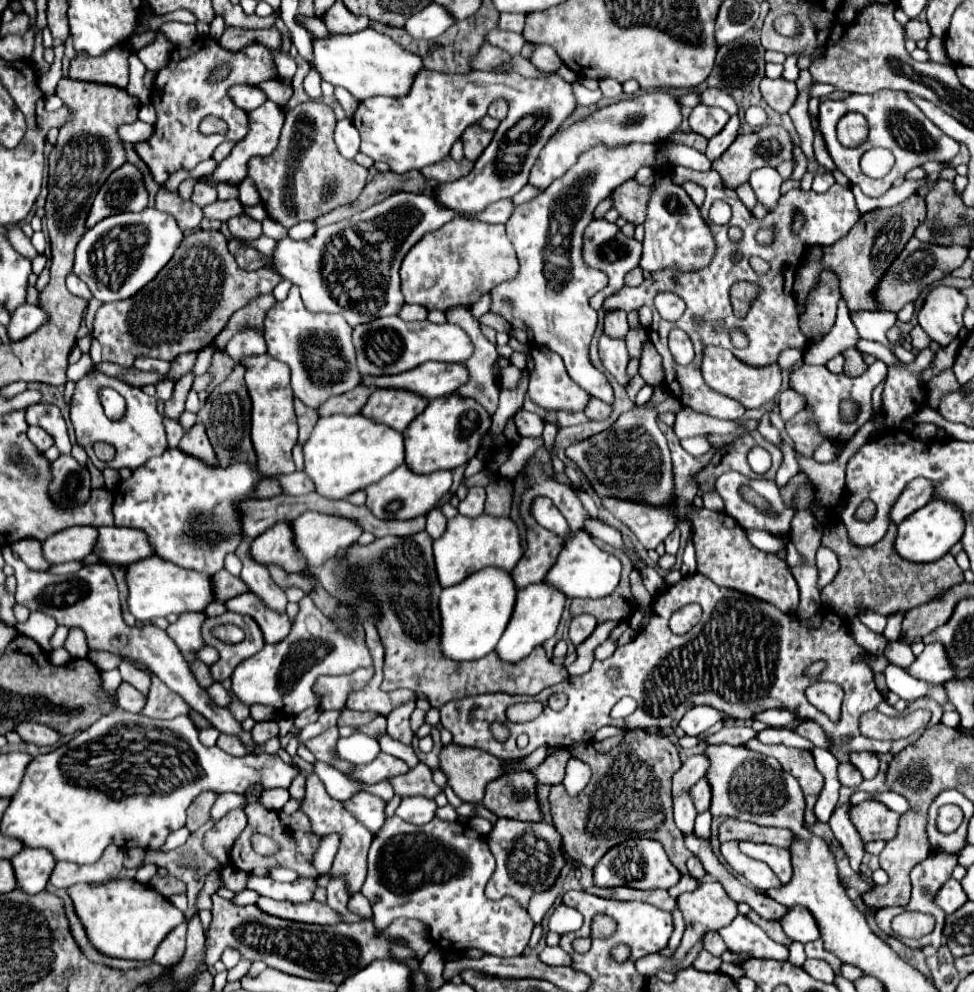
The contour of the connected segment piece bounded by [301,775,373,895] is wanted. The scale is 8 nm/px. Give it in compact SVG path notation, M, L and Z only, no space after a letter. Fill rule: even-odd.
M307 775L307 793L301 799L301 811L305 811L305 815L309 817L315 833L339 833L341 835L341 847L339 847L339 853L331 869L331 879L337 875L345 875L345 879L349 879L351 895L361 891L361 885L367 875L367 855L373 835L351 813L347 813L339 801L329 797L329 793L325 791L325 785L321 783L317 775Z

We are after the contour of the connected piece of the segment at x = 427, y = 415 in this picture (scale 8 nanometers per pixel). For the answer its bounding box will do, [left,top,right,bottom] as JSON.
[403,395,491,475]

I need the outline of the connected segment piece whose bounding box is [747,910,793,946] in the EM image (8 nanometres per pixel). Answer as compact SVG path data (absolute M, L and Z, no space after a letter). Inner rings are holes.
M750 910L747 916L753 923L758 924L771 939L775 939L775 941L779 941L779 943L785 943L787 946L793 943L793 939L789 939L789 937L785 935L785 931L783 931L783 927L781 927L779 921L767 921L767 919L760 917L754 910Z

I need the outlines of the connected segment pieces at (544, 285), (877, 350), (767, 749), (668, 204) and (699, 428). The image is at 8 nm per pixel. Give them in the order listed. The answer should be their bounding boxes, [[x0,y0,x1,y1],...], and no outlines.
[[491,143,711,403],[855,338,935,429],[747,739,823,823],[641,175,713,271],[673,409,759,439]]

